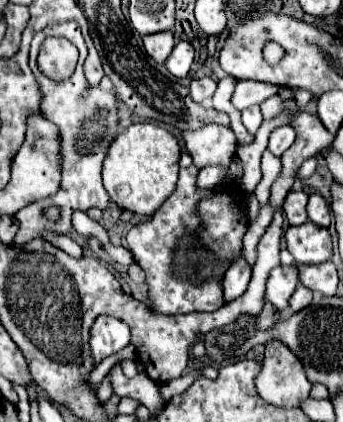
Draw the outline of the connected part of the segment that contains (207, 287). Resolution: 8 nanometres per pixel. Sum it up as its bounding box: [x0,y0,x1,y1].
[126,164,224,316]

